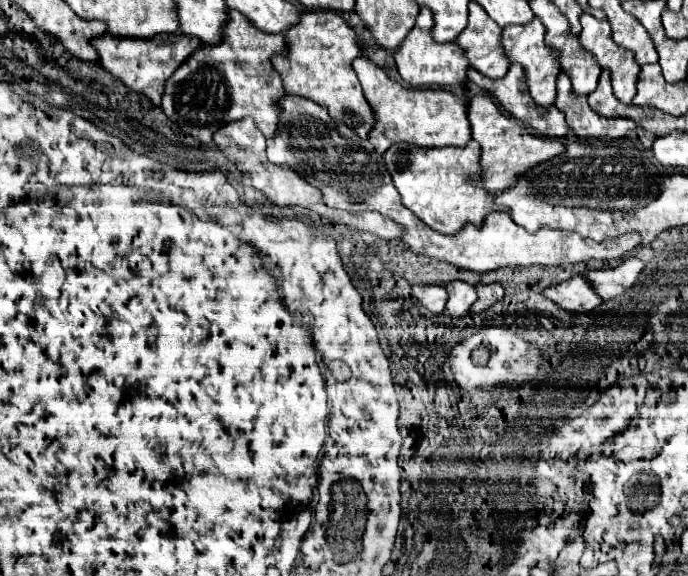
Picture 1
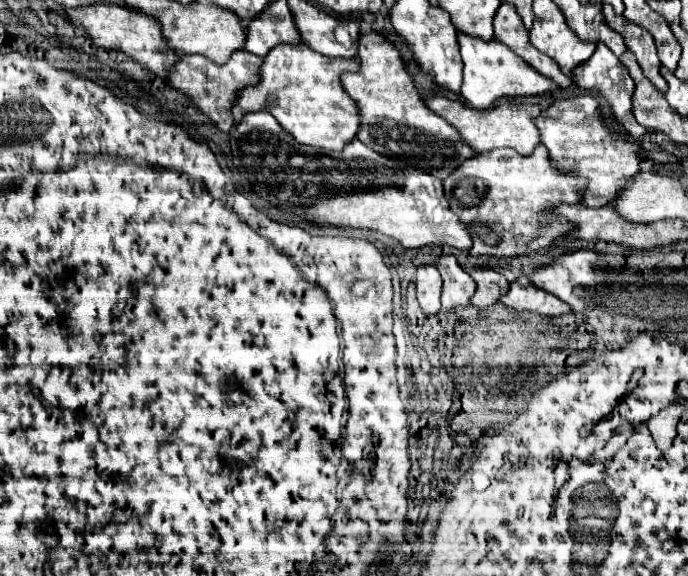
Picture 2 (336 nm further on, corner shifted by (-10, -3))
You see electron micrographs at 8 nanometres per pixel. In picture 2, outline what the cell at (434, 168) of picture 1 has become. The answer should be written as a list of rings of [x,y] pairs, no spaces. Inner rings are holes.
[[[538,145],[532,155],[518,155],[512,149],[494,149],[478,153],[476,157],[464,159],[448,179],[444,179],[444,193],[450,199],[452,189],[464,177],[476,179],[476,189],[481,184],[484,193],[474,209],[456,205],[460,223],[470,227],[476,219],[486,225],[496,237],[498,245],[486,245],[476,233],[472,233],[470,255],[496,255],[496,257],[524,257],[534,251],[546,249],[554,239],[568,233],[572,227],[566,219],[552,215],[552,207],[558,203],[578,203],[580,191],[586,187],[586,181],[576,177],[566,177],[550,165],[546,147]]]

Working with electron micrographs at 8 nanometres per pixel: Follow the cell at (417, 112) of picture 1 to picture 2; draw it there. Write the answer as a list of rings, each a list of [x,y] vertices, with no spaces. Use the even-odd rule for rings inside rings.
[[[439,94],[426,99],[424,103],[426,103],[426,107],[430,111],[434,111],[442,119],[446,119],[462,135],[462,141],[466,141],[466,145],[472,147],[476,153],[492,151],[492,149],[498,149],[498,147],[510,147],[510,149],[518,151],[520,155],[530,155],[534,151],[534,147],[538,145],[538,141],[540,141],[538,129],[532,123],[532,117],[536,117],[540,113],[538,105],[502,103],[485,110],[478,110],[466,107],[466,105],[457,100],[452,100]]]

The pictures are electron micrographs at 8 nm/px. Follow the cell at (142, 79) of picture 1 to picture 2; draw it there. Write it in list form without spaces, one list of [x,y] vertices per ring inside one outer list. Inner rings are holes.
[[[244,49],[236,51],[224,65],[216,65],[214,61],[210,61],[202,55],[182,55],[180,61],[168,69],[166,81],[170,87],[174,87],[176,91],[190,97],[190,101],[194,103],[194,107],[198,111],[206,113],[224,133],[228,133],[232,129],[232,121],[234,121],[232,113],[230,113],[234,97],[242,87],[258,83],[260,65],[262,65],[262,59]]]

